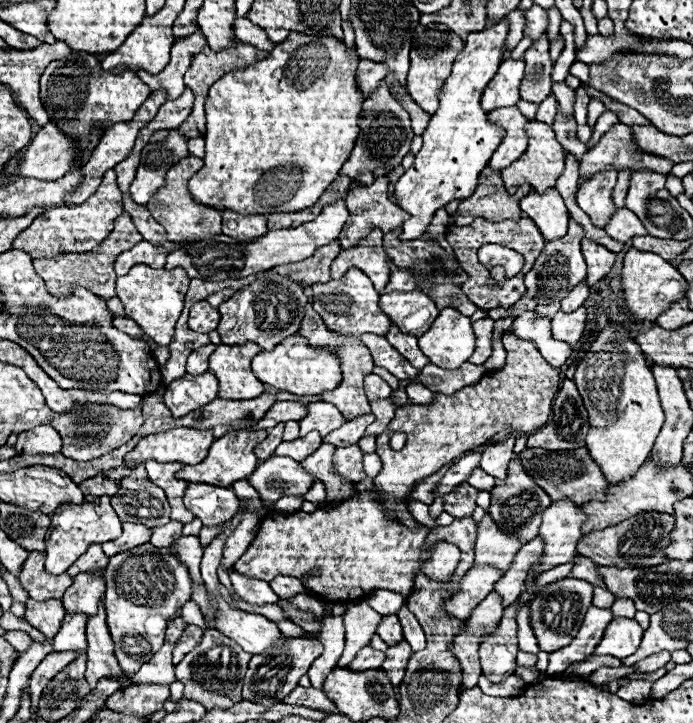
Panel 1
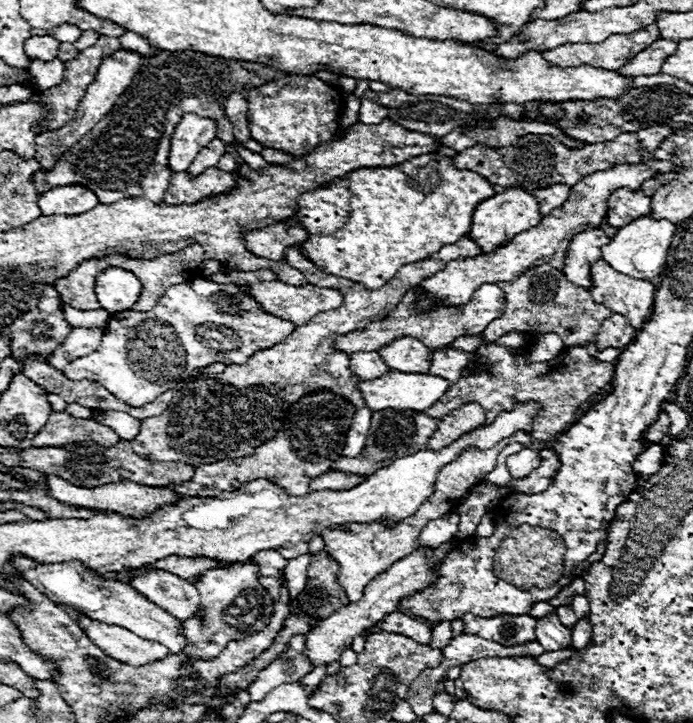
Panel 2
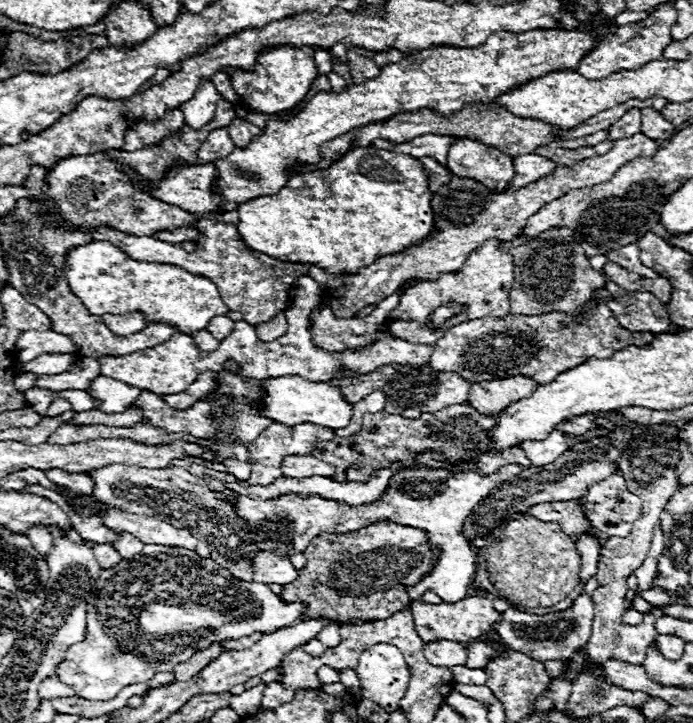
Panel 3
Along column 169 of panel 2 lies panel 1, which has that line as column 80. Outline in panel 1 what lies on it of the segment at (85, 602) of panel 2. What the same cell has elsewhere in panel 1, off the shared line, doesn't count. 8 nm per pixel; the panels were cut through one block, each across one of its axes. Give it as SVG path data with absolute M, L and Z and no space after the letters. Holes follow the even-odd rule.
M66 614L60 632L56 634L54 650L84 650L86 648L86 622L88 614Z

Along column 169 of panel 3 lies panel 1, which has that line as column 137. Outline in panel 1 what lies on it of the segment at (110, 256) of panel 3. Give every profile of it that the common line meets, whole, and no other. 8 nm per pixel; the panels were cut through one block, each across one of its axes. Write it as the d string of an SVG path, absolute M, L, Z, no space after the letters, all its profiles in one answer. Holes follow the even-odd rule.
M136 264L130 268L126 276L118 276L116 280L116 294L124 304L126 316L136 320L138 326L158 344L158 346L168 346L176 320L182 312L184 306L184 296L188 290L190 278L182 268L174 270L164 270L164 268L150 268L146 264Z

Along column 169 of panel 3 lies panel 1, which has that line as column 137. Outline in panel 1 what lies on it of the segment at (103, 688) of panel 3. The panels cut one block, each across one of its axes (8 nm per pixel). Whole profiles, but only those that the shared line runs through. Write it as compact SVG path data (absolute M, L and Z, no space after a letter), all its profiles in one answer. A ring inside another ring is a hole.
M146 542L124 554L114 554L104 570L104 580L104 608L108 614L108 630L116 644L116 658L124 672L134 674L160 650L168 622L180 616L180 608L190 600L188 568L176 562L166 548L154 548Z

